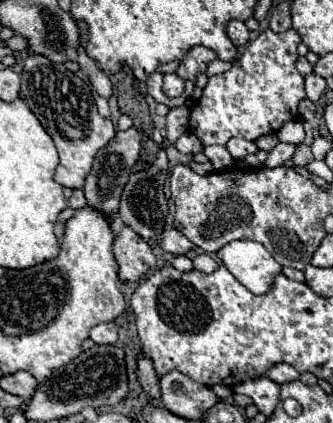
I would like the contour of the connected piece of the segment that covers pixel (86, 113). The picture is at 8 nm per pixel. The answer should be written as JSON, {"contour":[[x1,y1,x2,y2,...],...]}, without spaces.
{"contour":[[29,54,21,72,21,98,39,118,41,126,47,130,59,150,55,182,67,188,83,188,95,152,115,136,113,122,99,116,89,84,75,72,67,70,63,64,51,62,41,54]]}

